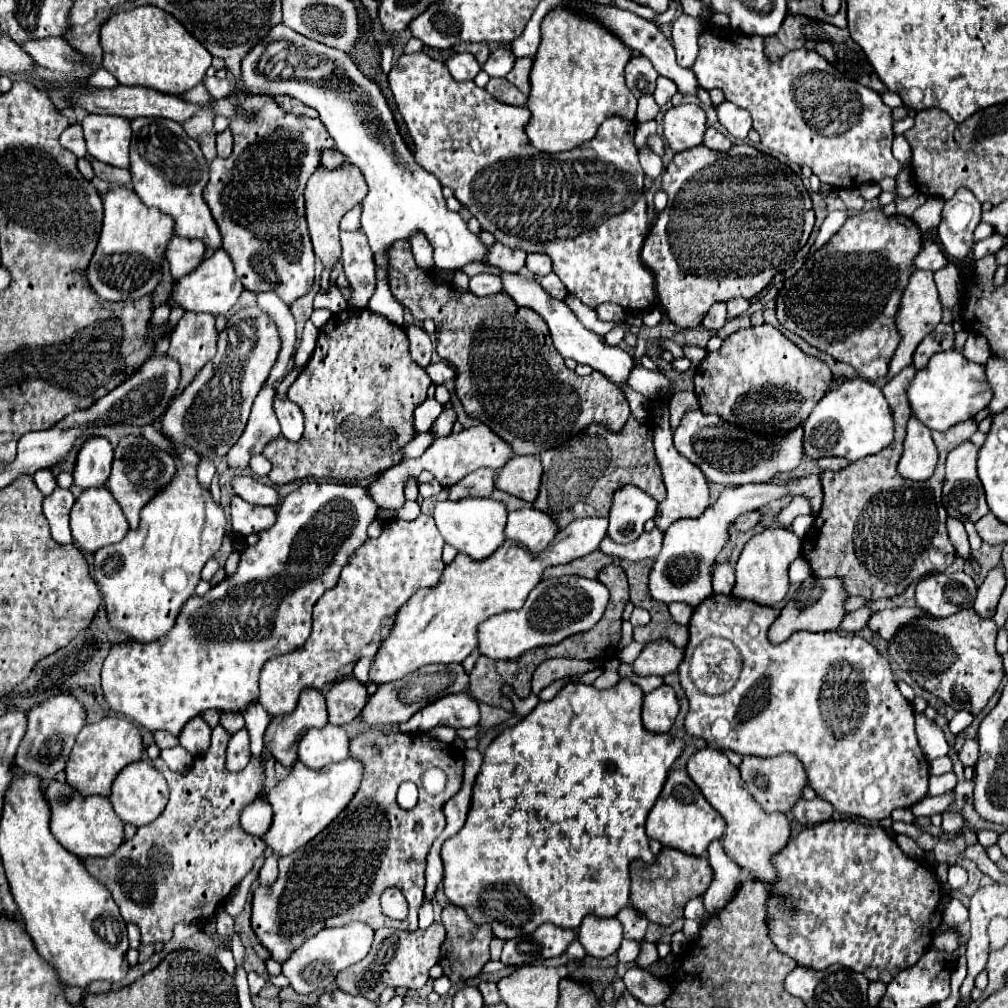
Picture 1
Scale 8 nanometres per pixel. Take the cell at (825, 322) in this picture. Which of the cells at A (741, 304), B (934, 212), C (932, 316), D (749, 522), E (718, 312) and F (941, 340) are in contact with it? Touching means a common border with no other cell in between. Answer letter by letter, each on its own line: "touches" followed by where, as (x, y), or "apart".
A: apart
B: touches (916, 225)
C: touches (897, 325)
D: apart
E: apart
F: apart

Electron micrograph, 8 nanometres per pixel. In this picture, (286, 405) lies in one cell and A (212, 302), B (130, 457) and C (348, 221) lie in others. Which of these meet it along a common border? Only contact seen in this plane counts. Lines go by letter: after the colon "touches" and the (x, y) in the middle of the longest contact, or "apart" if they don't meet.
A: apart
B: apart
C: apart

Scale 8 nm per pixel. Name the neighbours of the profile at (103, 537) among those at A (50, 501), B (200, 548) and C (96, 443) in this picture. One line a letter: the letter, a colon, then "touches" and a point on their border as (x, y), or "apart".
A: touches (68, 521)
B: touches (112, 543)
C: touches (94, 486)

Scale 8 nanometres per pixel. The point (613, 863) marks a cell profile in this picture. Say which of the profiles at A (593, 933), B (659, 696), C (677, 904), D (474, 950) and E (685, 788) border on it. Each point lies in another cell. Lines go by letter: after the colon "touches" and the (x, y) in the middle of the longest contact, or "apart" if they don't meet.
A: touches (595, 915)
B: touches (642, 722)
C: touches (629, 878)
D: touches (472, 920)
E: touches (654, 804)

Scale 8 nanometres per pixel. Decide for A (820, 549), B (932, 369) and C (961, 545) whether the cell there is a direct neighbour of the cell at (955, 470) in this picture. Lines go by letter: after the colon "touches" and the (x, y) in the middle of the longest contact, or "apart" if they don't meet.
A: touches (944, 476)
B: apart
C: touches (956, 518)

